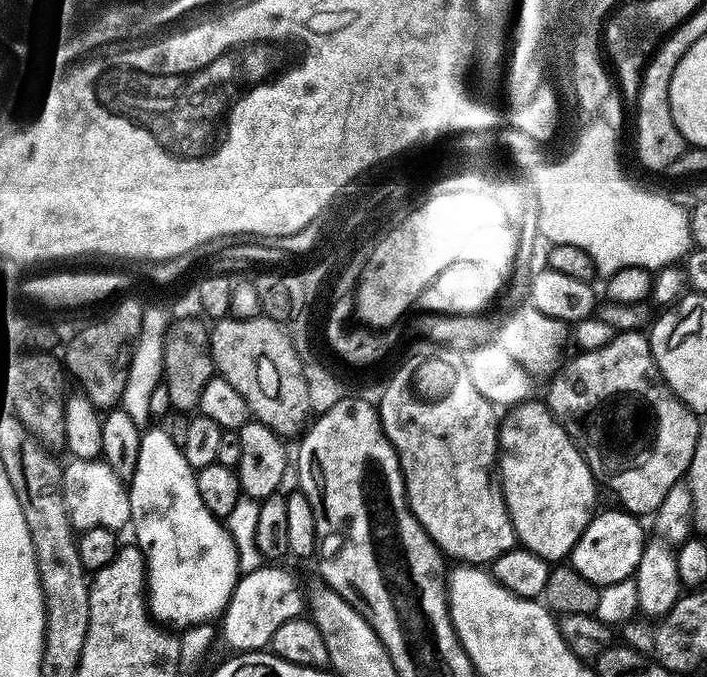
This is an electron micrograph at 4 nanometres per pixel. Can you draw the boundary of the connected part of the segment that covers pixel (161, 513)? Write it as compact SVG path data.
M149 427L141 433L138 464L128 482L130 524L135 543L148 567L146 595L153 619L176 628L203 625L205 621L223 613L240 577L237 548L227 527L206 510L199 497L195 469L185 458L183 447L162 428Z

